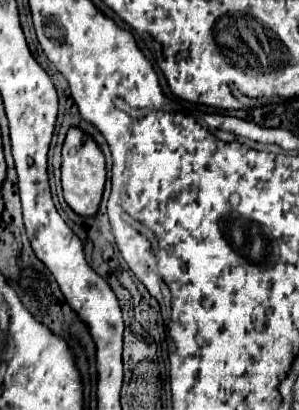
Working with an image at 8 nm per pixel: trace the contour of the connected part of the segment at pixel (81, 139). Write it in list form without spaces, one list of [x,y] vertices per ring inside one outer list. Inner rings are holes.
[[[72,127],[66,135],[64,147],[62,147],[62,191],[64,201],[68,207],[82,217],[94,217],[98,213],[102,191],[106,183],[106,167],[104,167],[104,155],[100,147],[94,143],[92,137],[86,137],[78,127]]]

